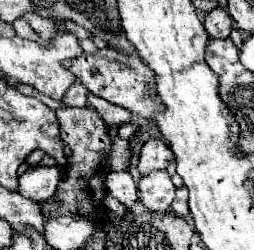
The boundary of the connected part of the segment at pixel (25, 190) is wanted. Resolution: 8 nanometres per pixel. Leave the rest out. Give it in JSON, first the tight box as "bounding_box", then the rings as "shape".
{"bounding_box":[18,165,62,201],"shape":[[[38,165],[36,169],[20,175],[18,191],[24,197],[30,197],[32,201],[48,201],[56,193],[60,177],[62,177],[62,169],[58,165],[54,167]]]}

